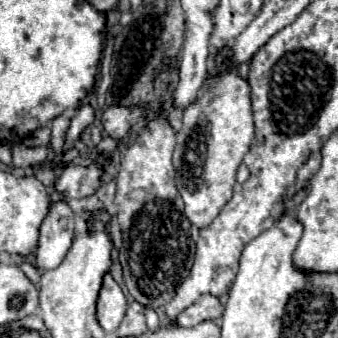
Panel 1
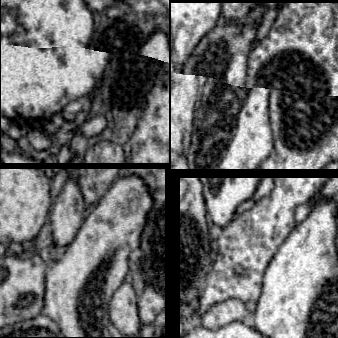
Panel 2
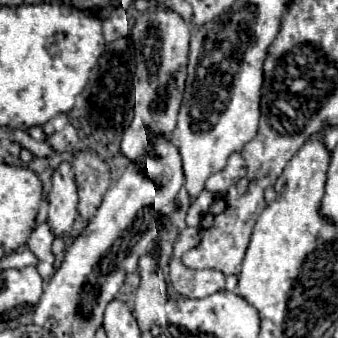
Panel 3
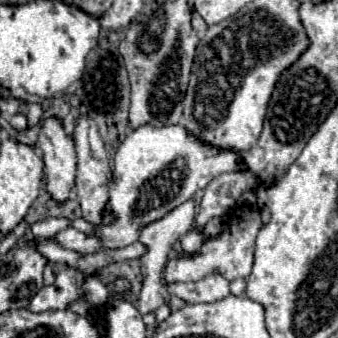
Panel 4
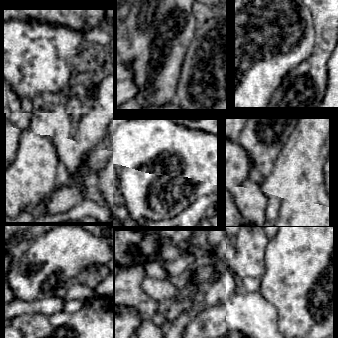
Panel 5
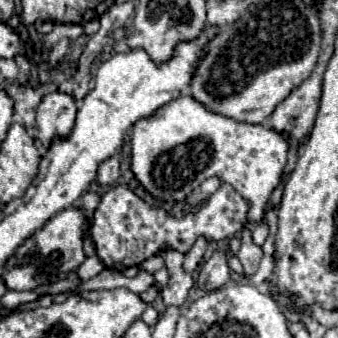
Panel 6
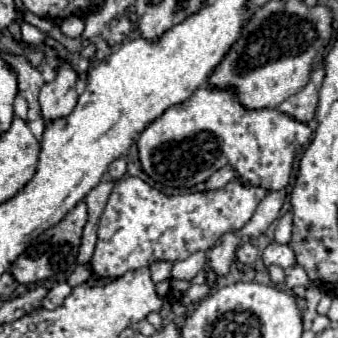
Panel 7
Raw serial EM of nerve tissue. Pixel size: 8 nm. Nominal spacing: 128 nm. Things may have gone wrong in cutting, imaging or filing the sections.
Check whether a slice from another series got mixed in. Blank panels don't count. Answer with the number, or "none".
none

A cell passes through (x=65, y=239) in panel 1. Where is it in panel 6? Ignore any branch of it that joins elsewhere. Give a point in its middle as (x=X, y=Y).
(x=57, y=112)

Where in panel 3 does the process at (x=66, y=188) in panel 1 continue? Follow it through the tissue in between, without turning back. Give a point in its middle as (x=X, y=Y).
(x=92, y=172)

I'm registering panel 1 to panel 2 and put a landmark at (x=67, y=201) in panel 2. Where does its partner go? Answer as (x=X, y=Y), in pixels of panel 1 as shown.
(x=59, y=202)

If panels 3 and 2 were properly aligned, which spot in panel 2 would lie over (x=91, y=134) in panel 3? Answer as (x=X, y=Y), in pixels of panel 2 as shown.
(x=103, y=116)

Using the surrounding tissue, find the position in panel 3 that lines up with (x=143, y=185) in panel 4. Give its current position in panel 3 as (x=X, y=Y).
(x=144, y=197)

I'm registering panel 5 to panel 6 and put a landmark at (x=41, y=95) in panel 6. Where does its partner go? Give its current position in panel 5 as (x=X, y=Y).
(x=33, y=102)

